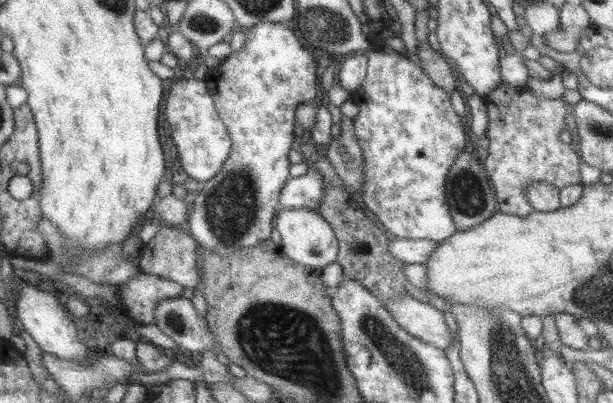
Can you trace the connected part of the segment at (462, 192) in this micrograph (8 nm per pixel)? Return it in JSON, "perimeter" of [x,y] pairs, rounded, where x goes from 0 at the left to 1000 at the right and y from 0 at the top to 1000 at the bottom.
{"perimeter":[[[763,375],[754,377],[741,414],[734,417],[731,457],[732,506],[746,566],[754,573],[783,558],[786,548],[811,524],[811,499],[801,452],[794,442],[790,412]]]}

